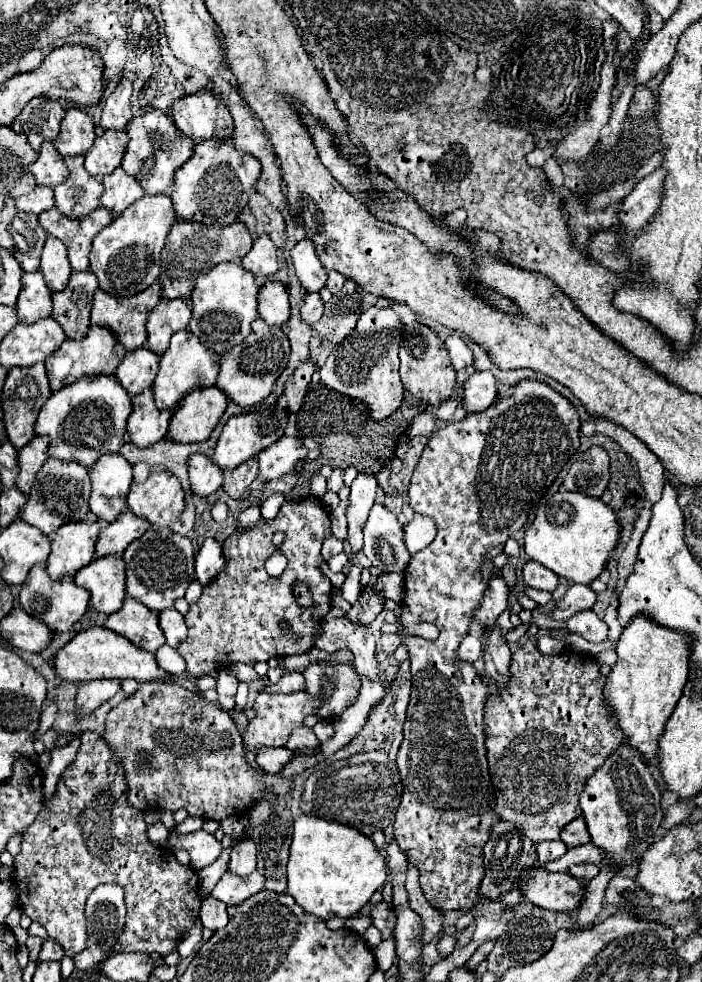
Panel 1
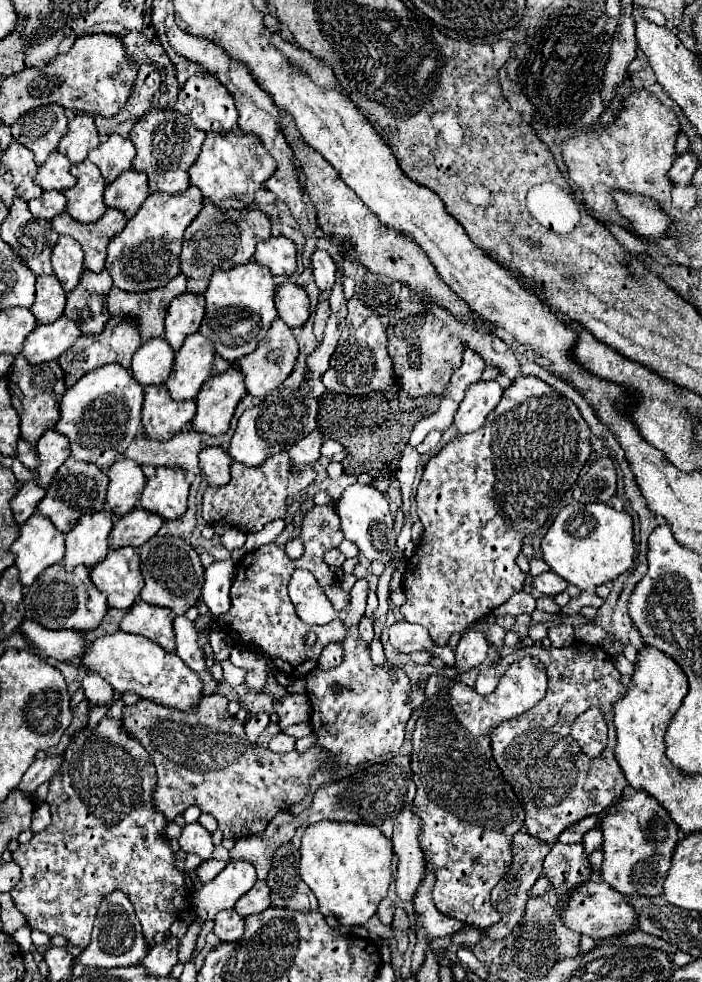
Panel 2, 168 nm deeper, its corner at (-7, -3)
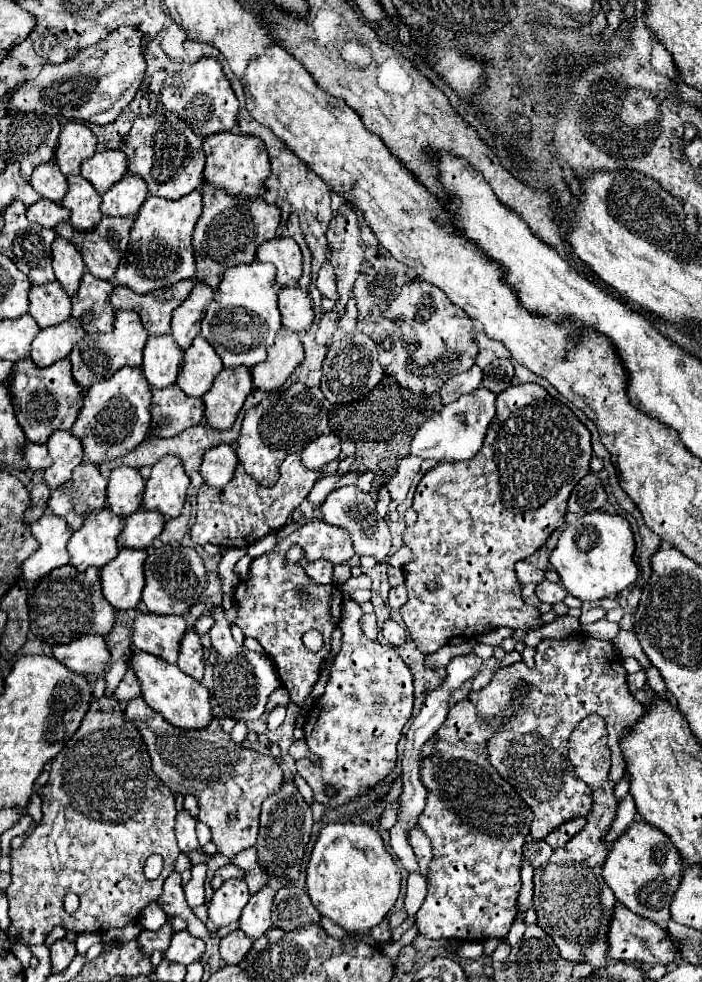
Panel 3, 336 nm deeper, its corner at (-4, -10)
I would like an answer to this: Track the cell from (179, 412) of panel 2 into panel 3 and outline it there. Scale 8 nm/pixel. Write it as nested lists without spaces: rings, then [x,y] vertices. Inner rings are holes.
[[[177,385],[153,389],[151,435],[171,437],[203,421],[203,399],[183,395]]]

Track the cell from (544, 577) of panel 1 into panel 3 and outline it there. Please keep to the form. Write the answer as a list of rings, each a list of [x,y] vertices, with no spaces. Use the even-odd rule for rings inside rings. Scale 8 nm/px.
[[[545,579],[535,587],[535,595],[539,597],[539,601],[553,605],[553,603],[563,601],[567,597],[567,591],[565,591],[565,587],[561,583],[551,583],[551,581]]]

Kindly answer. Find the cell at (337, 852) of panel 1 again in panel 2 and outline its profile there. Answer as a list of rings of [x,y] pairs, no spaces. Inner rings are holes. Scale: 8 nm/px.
[[[318,822],[308,826],[302,836],[300,876],[318,898],[318,906],[324,916],[332,916],[338,924],[354,928],[366,924],[376,914],[380,900],[386,898],[392,884],[392,856],[392,842],[376,826],[354,822]]]

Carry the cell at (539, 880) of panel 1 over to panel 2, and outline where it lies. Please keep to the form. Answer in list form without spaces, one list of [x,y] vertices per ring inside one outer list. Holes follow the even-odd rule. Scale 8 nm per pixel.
[[[588,882],[580,886],[572,892],[568,906],[562,910],[556,908],[556,914],[568,928],[586,934],[594,940],[610,940],[638,928],[638,920],[634,916],[634,906],[630,904],[630,900],[620,892],[614,892],[614,888],[610,888],[606,882]]]

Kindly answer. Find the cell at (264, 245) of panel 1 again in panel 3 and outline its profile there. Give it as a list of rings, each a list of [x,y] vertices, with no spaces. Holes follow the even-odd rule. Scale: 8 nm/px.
[[[277,237],[265,241],[257,249],[257,261],[273,263],[277,269],[277,283],[281,287],[295,285],[301,277],[301,249],[289,237]]]

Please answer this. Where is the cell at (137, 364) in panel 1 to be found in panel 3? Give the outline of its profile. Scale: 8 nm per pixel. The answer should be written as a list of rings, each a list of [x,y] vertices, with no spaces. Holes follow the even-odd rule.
[[[171,335],[149,337],[143,349],[141,369],[153,389],[163,389],[175,383],[181,359],[183,359],[183,351],[179,351]]]

